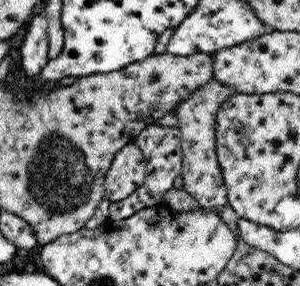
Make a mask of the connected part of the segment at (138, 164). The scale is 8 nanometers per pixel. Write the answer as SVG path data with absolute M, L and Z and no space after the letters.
M136 143L127 144L115 155L105 176L105 195L111 202L121 201L137 191L146 179L145 156Z

